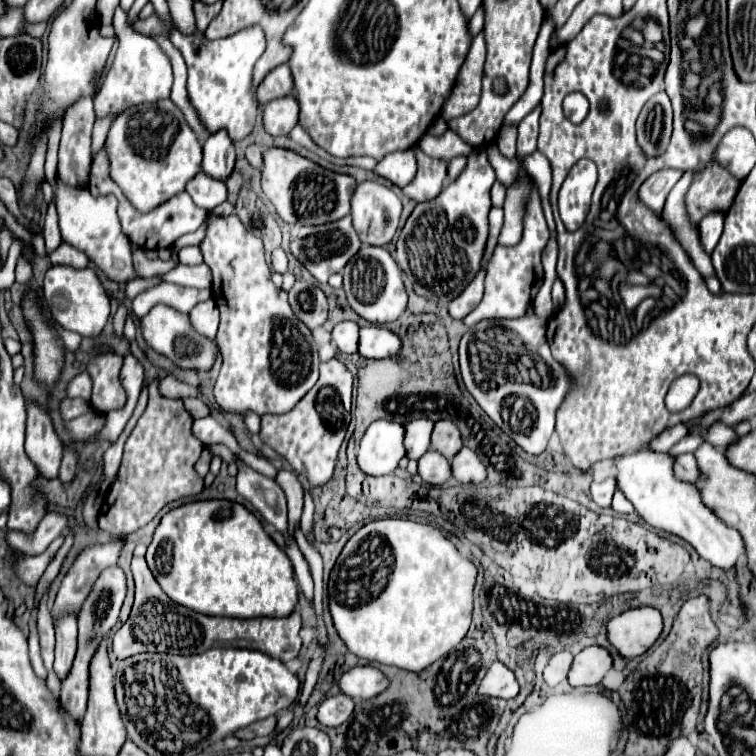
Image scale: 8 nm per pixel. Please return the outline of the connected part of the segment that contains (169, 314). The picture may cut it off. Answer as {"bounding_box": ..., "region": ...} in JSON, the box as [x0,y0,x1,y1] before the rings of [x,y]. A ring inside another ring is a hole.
{"bounding_box":[142,309,216,369],"region":[[[150,309],[150,313],[142,317],[142,335],[148,345],[184,369],[210,369],[216,359],[216,341],[202,339],[198,333],[194,333],[190,329],[188,315],[176,309]]]}

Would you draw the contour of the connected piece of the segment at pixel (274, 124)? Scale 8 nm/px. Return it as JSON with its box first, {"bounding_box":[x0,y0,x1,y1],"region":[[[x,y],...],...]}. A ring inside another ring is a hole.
{"bounding_box":[264,95,298,135],"region":[[[292,95],[264,105],[264,129],[270,135],[288,135],[298,123],[298,99]]]}

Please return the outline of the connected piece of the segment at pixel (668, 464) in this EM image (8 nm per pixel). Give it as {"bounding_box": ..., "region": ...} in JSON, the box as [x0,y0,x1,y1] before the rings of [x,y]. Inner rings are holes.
{"bounding_box":[614,449,744,569],"region":[[[642,449],[642,451],[636,451],[634,455],[622,455],[618,459],[614,459],[614,467],[618,469],[616,473],[616,483],[618,483],[618,489],[624,493],[624,497],[634,505],[636,513],[652,527],[656,529],[662,529],[662,531],[668,531],[668,533],[674,533],[678,537],[682,537],[684,541],[688,541],[696,551],[698,555],[702,555],[706,561],[710,561],[714,567],[720,567],[720,569],[730,569],[738,557],[744,553],[744,543],[742,543],[742,537],[736,529],[730,529],[726,527],[704,503],[702,503],[702,497],[698,495],[696,487],[688,481],[682,481],[674,475],[674,457],[670,453],[654,453],[652,449]]]}

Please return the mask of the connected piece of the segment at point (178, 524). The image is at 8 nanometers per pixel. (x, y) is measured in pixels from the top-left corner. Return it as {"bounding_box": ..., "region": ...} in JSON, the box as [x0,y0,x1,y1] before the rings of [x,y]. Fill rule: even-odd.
{"bounding_box":[154,499,298,617],"region":[[[228,499],[192,501],[170,509],[156,527],[154,541],[172,541],[172,567],[166,575],[158,575],[162,591],[178,605],[196,613],[222,617],[288,617],[298,605],[298,585],[288,555],[264,531],[262,521],[244,505]]]}

